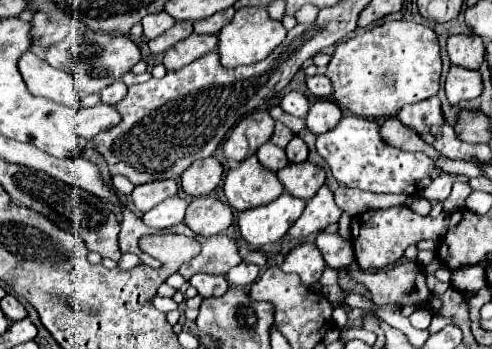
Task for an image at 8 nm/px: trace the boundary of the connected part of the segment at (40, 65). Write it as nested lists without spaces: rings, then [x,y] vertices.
[[[27,51],[19,59],[19,71],[23,75],[27,89],[33,95],[47,97],[55,103],[79,109],[81,101],[79,101],[77,89],[73,85],[73,77],[69,77],[69,73],[49,67],[49,63],[45,59],[37,57],[31,51]]]

